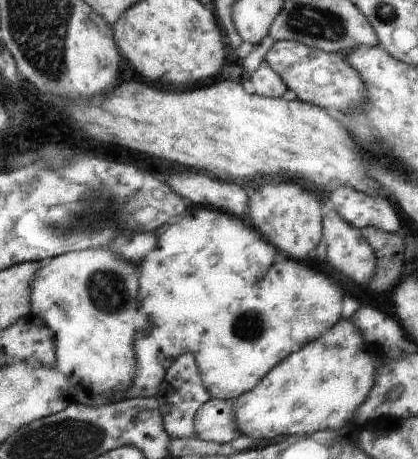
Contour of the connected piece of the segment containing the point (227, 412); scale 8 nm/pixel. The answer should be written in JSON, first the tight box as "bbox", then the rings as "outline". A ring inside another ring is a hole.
{"bbox":[196,398,241,443],"outline":[[[212,398],[196,414],[196,431],[200,440],[230,443],[241,435],[236,429],[232,400]]]}

